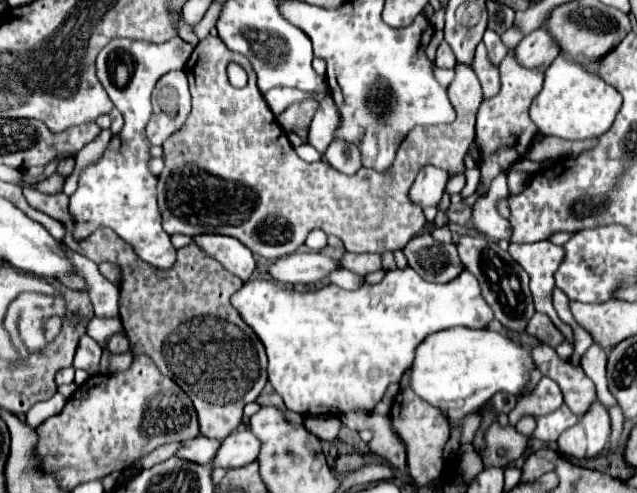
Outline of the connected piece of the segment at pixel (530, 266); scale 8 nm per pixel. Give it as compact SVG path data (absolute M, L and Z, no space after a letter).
M545 240L533 244L509 244L509 254L531 276L531 294L535 300L535 310L547 314L553 320L553 324L563 332L563 336L573 344L573 330L569 324L559 320L551 300L551 290L555 288L553 272L563 260L563 248Z

